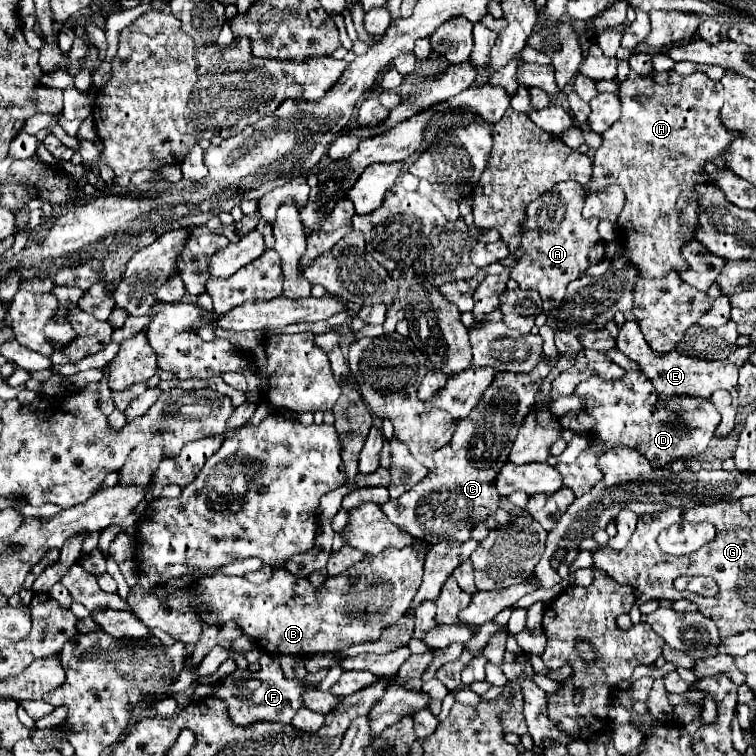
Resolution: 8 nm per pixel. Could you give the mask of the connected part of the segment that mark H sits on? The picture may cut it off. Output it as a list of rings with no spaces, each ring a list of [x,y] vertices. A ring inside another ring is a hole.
[[[672,69],[662,73],[652,71],[650,75],[638,75],[636,71],[630,71],[628,79],[618,83],[616,95],[622,105],[622,115],[608,131],[602,133],[604,141],[594,153],[592,189],[600,191],[616,183],[626,193],[626,203],[618,217],[618,227],[622,231],[622,239],[630,255],[630,265],[636,265],[640,269],[640,281],[634,291],[636,295],[632,313],[636,315],[646,343],[654,351],[664,353],[672,351],[682,339],[684,331],[692,327],[698,317],[706,313],[712,305],[712,299],[706,293],[684,283],[678,273],[674,273],[674,269],[686,269],[686,261],[680,255],[680,247],[686,245],[686,241],[692,241],[692,231],[696,229],[698,221],[698,209],[692,201],[694,185],[710,183],[702,167],[708,161],[726,167],[722,161],[722,153],[726,153],[736,133],[722,129],[722,123],[718,121],[718,109],[722,109],[724,103],[722,83],[712,81],[702,73],[682,77]]]

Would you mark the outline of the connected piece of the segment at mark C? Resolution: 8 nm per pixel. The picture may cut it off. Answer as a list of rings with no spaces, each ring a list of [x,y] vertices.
[[[542,355],[542,361],[532,369],[532,373],[498,373],[470,417],[458,423],[452,441],[434,453],[436,469],[430,471],[426,481],[420,481],[418,487],[414,485],[414,489],[402,497],[390,499],[382,505],[382,511],[390,517],[390,521],[428,543],[442,539],[470,539],[472,525],[484,521],[490,513],[494,513],[494,509],[498,509],[500,495],[494,489],[494,477],[506,463],[516,431],[530,413],[544,377],[556,365],[558,361],[548,361]]]

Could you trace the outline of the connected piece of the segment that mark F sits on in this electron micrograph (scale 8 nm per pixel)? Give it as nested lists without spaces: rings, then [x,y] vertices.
[[[272,657],[270,661],[262,663],[262,669],[252,673],[250,669],[236,669],[230,677],[210,683],[212,695],[226,701],[230,721],[240,727],[248,727],[258,721],[276,721],[288,725],[294,717],[294,713],[302,707],[302,693],[304,685],[302,681],[290,681],[284,677],[278,657]]]

